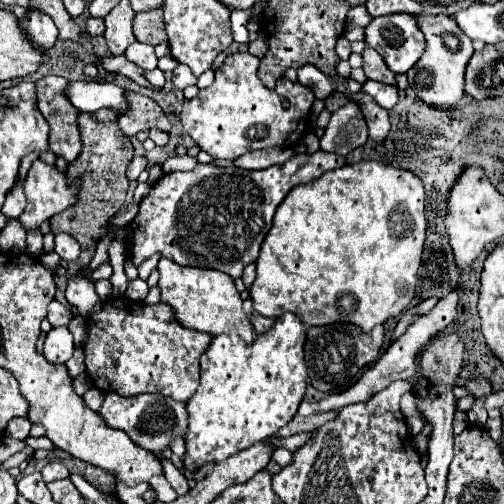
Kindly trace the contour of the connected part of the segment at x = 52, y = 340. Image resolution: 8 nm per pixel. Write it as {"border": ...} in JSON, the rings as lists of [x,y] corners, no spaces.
{"border":[[[65,326],[53,328],[47,334],[43,354],[51,364],[65,364],[73,356],[73,350],[75,350],[73,334]]]}

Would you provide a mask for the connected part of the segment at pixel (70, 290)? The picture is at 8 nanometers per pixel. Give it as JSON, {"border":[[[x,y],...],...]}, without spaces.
{"border":[[[79,276],[69,278],[65,298],[67,298],[69,306],[73,306],[77,310],[77,314],[83,318],[91,316],[101,306],[99,296],[95,294],[95,286],[89,278],[79,278]]]}

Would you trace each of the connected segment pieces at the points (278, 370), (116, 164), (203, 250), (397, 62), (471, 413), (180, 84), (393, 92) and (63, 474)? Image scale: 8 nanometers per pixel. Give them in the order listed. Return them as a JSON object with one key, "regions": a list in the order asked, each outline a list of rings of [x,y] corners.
{"regions":[[[[291,312],[277,318],[271,330],[257,336],[251,346],[235,334],[221,334],[215,336],[201,356],[201,382],[197,392],[187,400],[187,432],[185,432],[185,456],[183,468],[189,472],[199,470],[205,462],[219,462],[225,460],[255,442],[271,438],[283,428],[287,422],[293,420],[297,414],[299,402],[307,390],[307,368],[303,360],[303,344],[305,344],[307,326]]],[[[79,114],[79,134],[83,140],[83,152],[73,164],[69,164],[69,176],[73,180],[81,180],[77,204],[53,216],[49,222],[53,234],[67,232],[75,240],[79,240],[81,250],[93,250],[107,232],[109,220],[125,206],[125,196],[129,188],[125,170],[133,158],[133,146],[129,136],[125,136],[121,128],[117,128],[117,122],[99,124],[99,120],[91,114]]],[[[329,152],[315,154],[299,154],[287,160],[281,166],[271,166],[265,170],[243,170],[237,166],[215,166],[215,164],[197,164],[191,172],[171,172],[161,176],[149,190],[149,194],[139,204],[139,214],[127,224],[125,230],[125,248],[127,260],[131,260],[137,268],[151,258],[153,254],[161,254],[163,258],[173,260],[181,266],[195,268],[213,268],[229,274],[231,278],[239,278],[243,268],[257,260],[263,238],[271,228],[273,214],[277,206],[285,200],[285,196],[299,184],[309,184],[319,178],[327,170],[341,168],[345,158]]],[[[409,14],[373,18],[365,28],[365,44],[379,52],[395,74],[405,74],[425,50],[425,38]]],[[[476,398],[473,406],[467,412],[468,421],[471,425],[484,426],[488,420],[488,413],[483,401]]],[[[179,64],[179,66],[173,70],[173,84],[175,84],[175,88],[185,90],[187,86],[197,84],[197,76],[193,76],[193,72],[191,72],[185,64]]],[[[367,80],[363,84],[363,90],[385,110],[391,110],[397,104],[397,88],[395,86],[387,86],[387,84],[381,84],[381,82]]],[[[51,460],[43,470],[43,480],[45,482],[53,482],[53,480],[61,480],[61,478],[67,478],[69,476],[69,470],[67,466],[61,462],[61,460]]]]}

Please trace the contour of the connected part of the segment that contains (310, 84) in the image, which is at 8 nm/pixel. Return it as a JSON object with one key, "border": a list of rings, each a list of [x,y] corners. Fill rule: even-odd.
{"border":[[[307,64],[307,66],[299,68],[297,72],[299,72],[299,82],[305,84],[309,90],[313,90],[317,100],[325,100],[325,98],[329,98],[333,94],[333,84],[315,66]]]}

